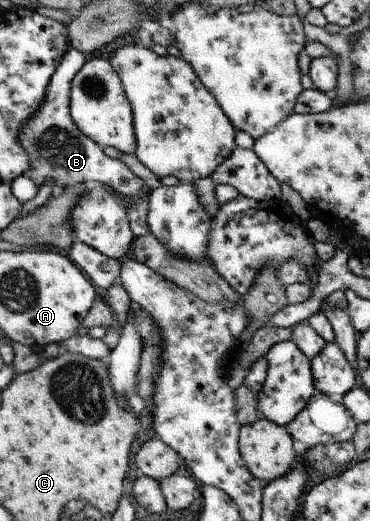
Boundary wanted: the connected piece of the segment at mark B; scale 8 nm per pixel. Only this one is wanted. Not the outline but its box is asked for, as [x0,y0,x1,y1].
[19,47,152,198]

